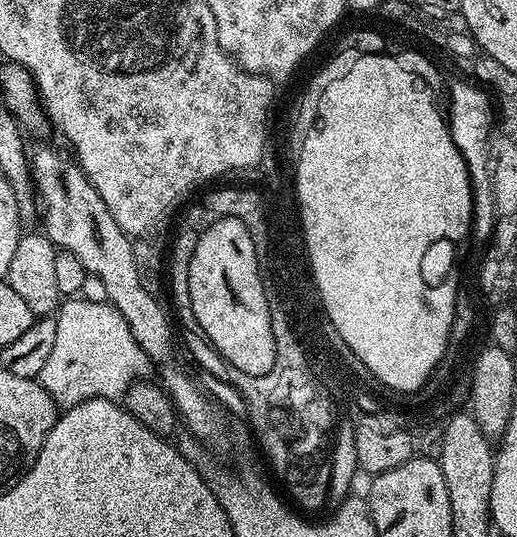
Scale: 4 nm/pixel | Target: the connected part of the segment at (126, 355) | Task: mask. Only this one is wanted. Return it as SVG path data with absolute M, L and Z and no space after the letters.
M80 296L62 301L56 311L55 344L43 365L39 381L58 407L68 408L92 398L120 399L132 382L151 369L148 355L131 336L127 320L108 301L92 303Z

